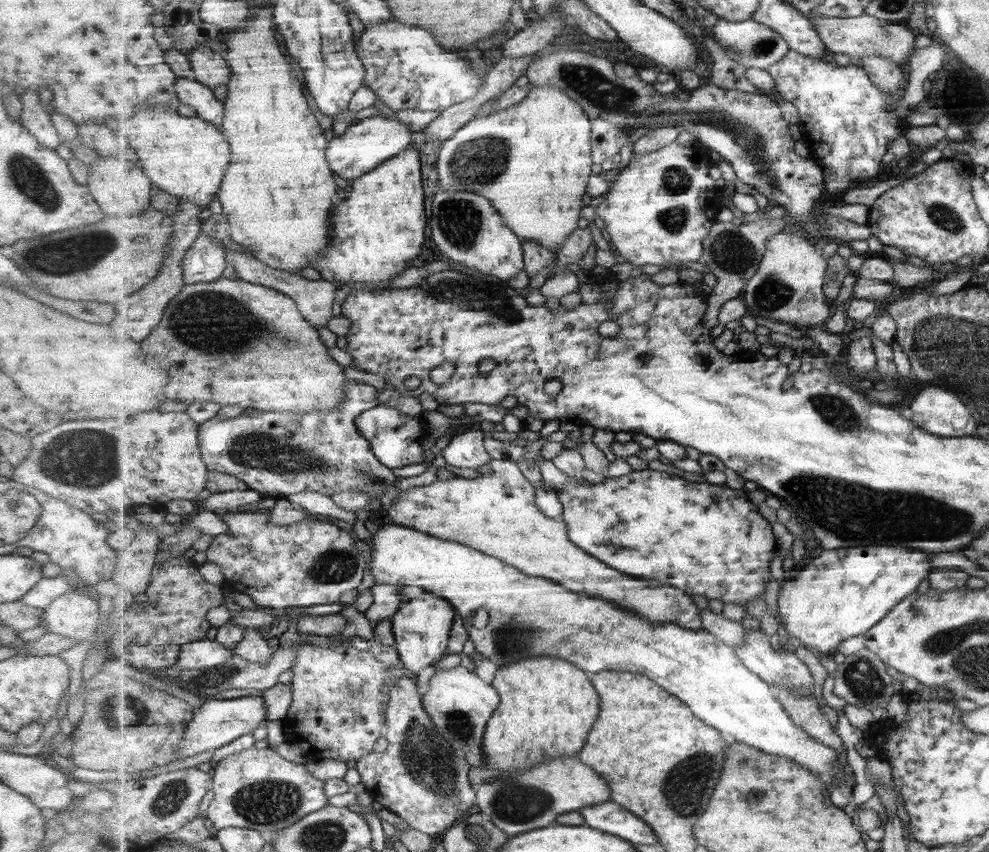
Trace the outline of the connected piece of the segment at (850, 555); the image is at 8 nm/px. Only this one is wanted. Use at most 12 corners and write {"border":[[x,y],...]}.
{"border":[[899,546],[822,550],[786,577],[789,635],[831,657],[933,571]]}

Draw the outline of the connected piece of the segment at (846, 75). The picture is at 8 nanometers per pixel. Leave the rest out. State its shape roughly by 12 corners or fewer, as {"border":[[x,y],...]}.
{"border":[[792,49],[768,71],[843,194],[909,127],[857,64]]}

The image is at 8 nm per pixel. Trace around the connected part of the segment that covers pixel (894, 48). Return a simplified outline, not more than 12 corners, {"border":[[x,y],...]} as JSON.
{"border":[[817,16],[825,47],[885,56],[906,70],[918,34],[906,21]]}

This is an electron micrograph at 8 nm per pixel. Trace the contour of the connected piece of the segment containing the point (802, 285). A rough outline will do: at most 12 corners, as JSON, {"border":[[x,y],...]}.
{"border":[[795,229],[769,238],[741,296],[792,326],[829,322],[829,262]]}

